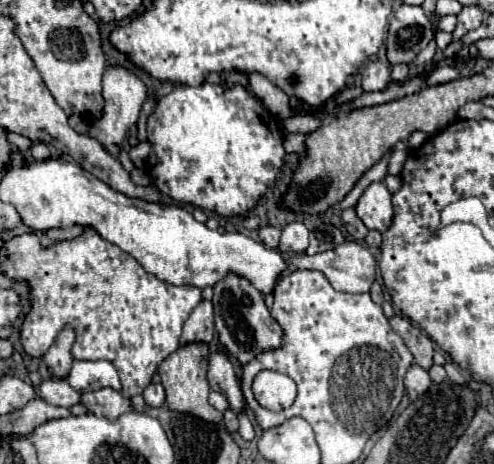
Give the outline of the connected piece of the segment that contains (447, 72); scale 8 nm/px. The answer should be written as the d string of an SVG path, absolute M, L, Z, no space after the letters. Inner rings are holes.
M443 66L443 68L435 68L435 72L427 78L429 86L437 86L437 84L445 84L459 78L459 70L451 68L451 66Z

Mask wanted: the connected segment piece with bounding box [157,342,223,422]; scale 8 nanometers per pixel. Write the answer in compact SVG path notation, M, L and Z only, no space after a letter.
M191 342L179 346L171 356L167 356L159 364L159 376L161 384L167 392L167 406L175 412L187 412L193 416L199 416L207 422L221 422L223 414L215 410L209 402L209 384L207 384L207 360L209 360L209 346L205 342Z

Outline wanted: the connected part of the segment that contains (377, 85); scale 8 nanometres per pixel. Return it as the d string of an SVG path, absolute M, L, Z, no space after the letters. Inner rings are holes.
M373 60L365 66L363 70L363 90L365 92L377 92L377 90L385 90L387 84L391 82L391 70L387 64L379 62L379 60Z

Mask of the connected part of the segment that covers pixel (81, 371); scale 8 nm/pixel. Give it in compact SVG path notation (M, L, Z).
M73 360L73 368L65 380L75 390L81 390L81 392L101 390L101 388L121 390L119 374L117 374L115 366L107 360L95 360L95 362Z

